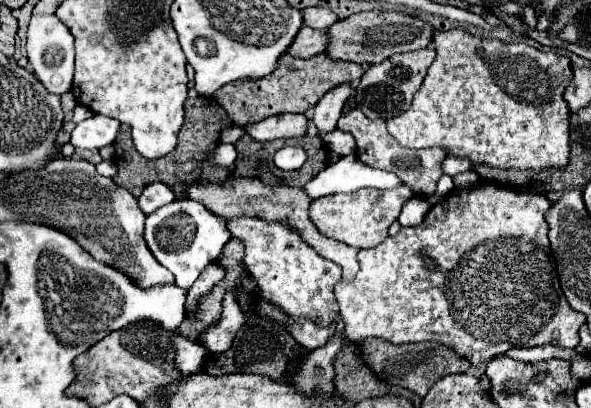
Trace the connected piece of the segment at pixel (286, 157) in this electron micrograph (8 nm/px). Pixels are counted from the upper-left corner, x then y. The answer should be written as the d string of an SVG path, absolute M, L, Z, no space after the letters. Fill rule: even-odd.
M285 146L275 152L275 166L279 170L299 170L307 160L307 152L297 146Z

